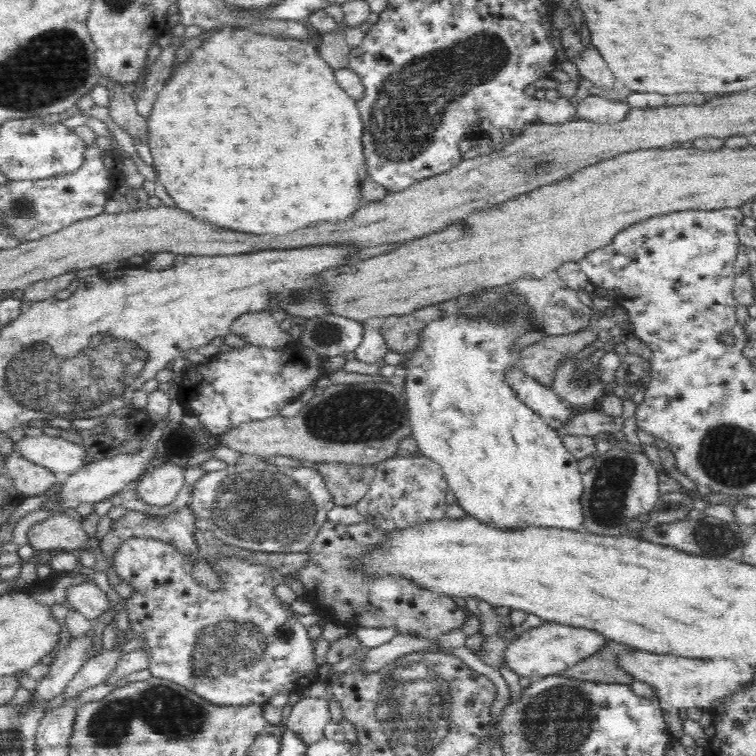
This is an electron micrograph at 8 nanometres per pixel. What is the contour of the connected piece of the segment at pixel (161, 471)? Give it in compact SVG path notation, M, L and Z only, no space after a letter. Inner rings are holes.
M174 463L148 470L134 485L136 496L146 506L168 506L184 487L184 469Z

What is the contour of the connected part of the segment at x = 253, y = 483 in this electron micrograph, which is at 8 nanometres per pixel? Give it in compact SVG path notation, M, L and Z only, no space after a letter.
M246 461L239 465L225 465L222 470L202 475L192 487L192 496L186 503L196 525L210 530L224 544L243 550L266 553L298 553L310 549L322 526L329 522L330 512L337 506L326 487L324 477L306 468L290 468L268 462Z

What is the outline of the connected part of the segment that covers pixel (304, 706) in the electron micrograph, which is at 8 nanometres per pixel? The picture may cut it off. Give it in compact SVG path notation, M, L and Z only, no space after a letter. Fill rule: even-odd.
M330 696L314 698L301 697L292 707L291 713L282 728L293 730L309 745L325 738L324 727L331 721Z

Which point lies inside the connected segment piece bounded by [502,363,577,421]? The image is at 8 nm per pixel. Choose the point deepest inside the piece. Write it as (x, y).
(544, 401)

